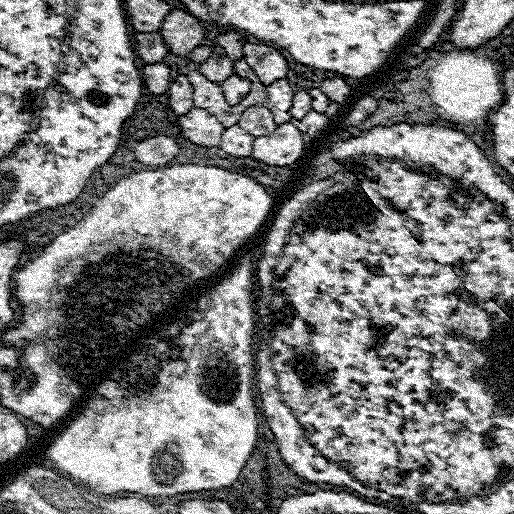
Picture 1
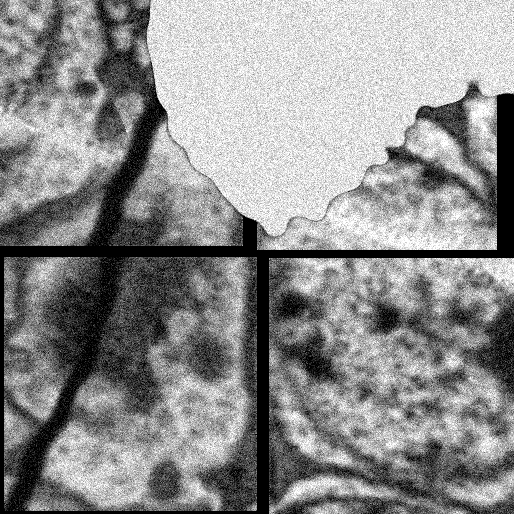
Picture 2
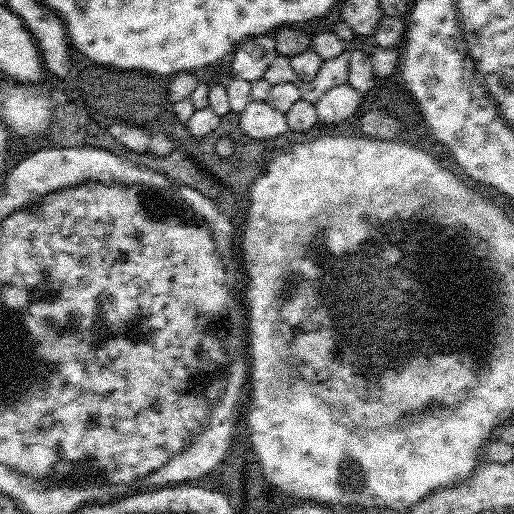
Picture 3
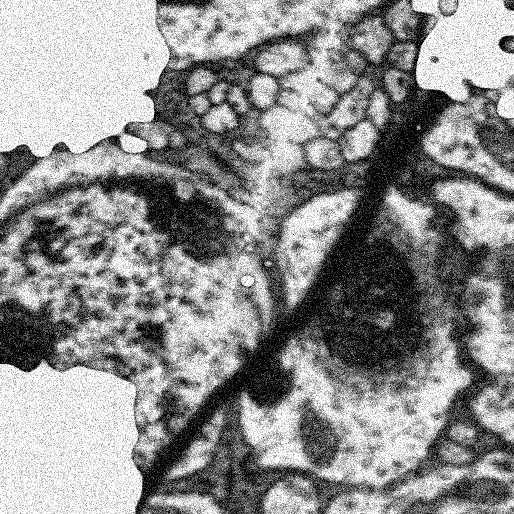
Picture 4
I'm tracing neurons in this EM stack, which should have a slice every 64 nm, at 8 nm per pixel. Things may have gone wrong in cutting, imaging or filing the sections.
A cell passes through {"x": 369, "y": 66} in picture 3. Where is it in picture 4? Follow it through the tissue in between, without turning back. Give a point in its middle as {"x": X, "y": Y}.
{"x": 378, "y": 109}

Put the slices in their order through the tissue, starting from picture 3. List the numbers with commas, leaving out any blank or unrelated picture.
3, 2, 1, 4

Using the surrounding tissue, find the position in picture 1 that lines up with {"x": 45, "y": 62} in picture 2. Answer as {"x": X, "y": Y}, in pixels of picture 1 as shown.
{"x": 61, "y": 69}

